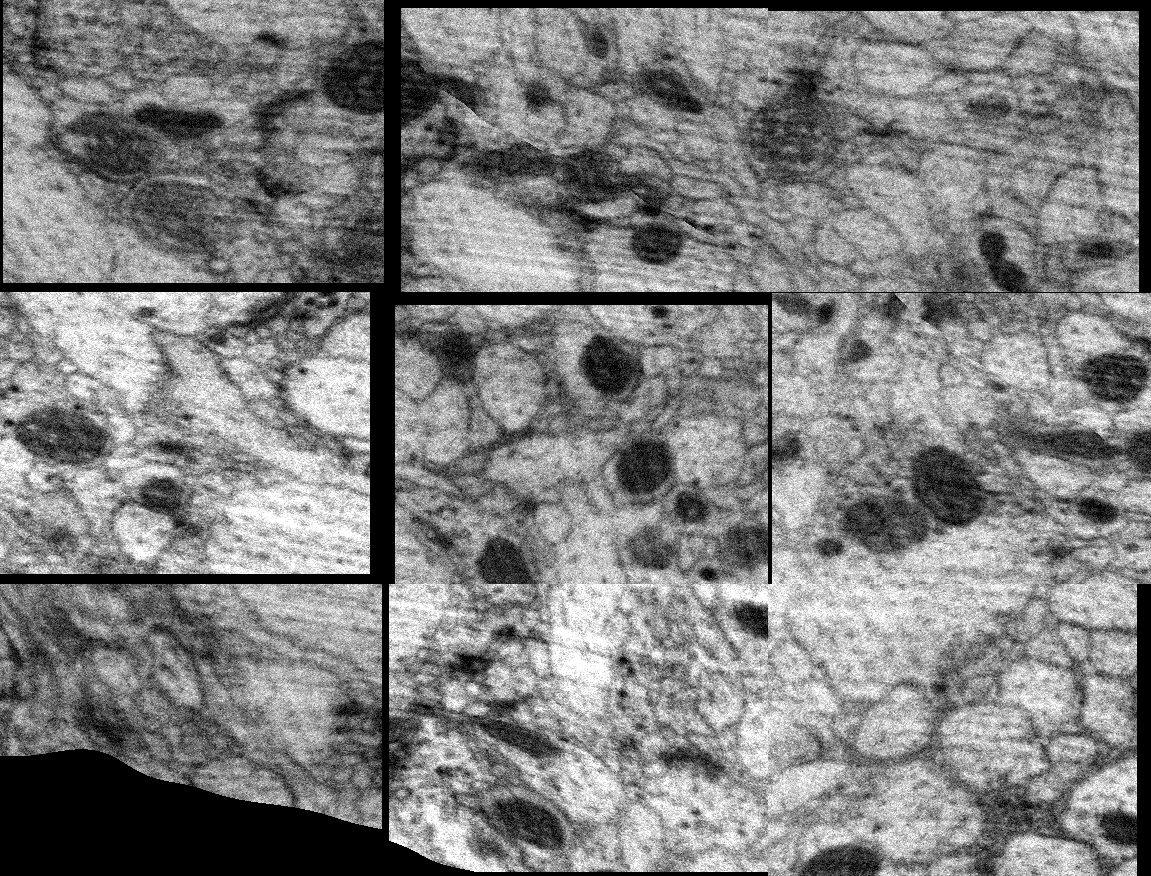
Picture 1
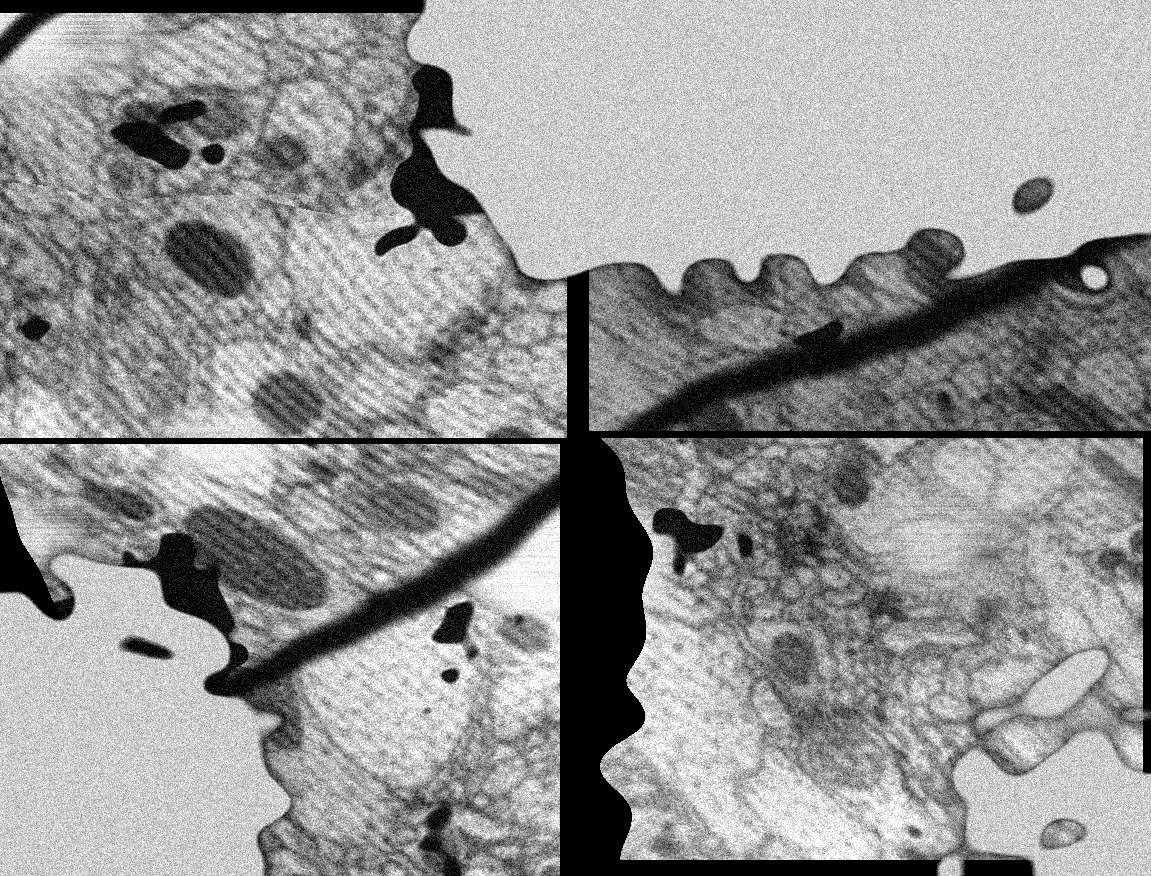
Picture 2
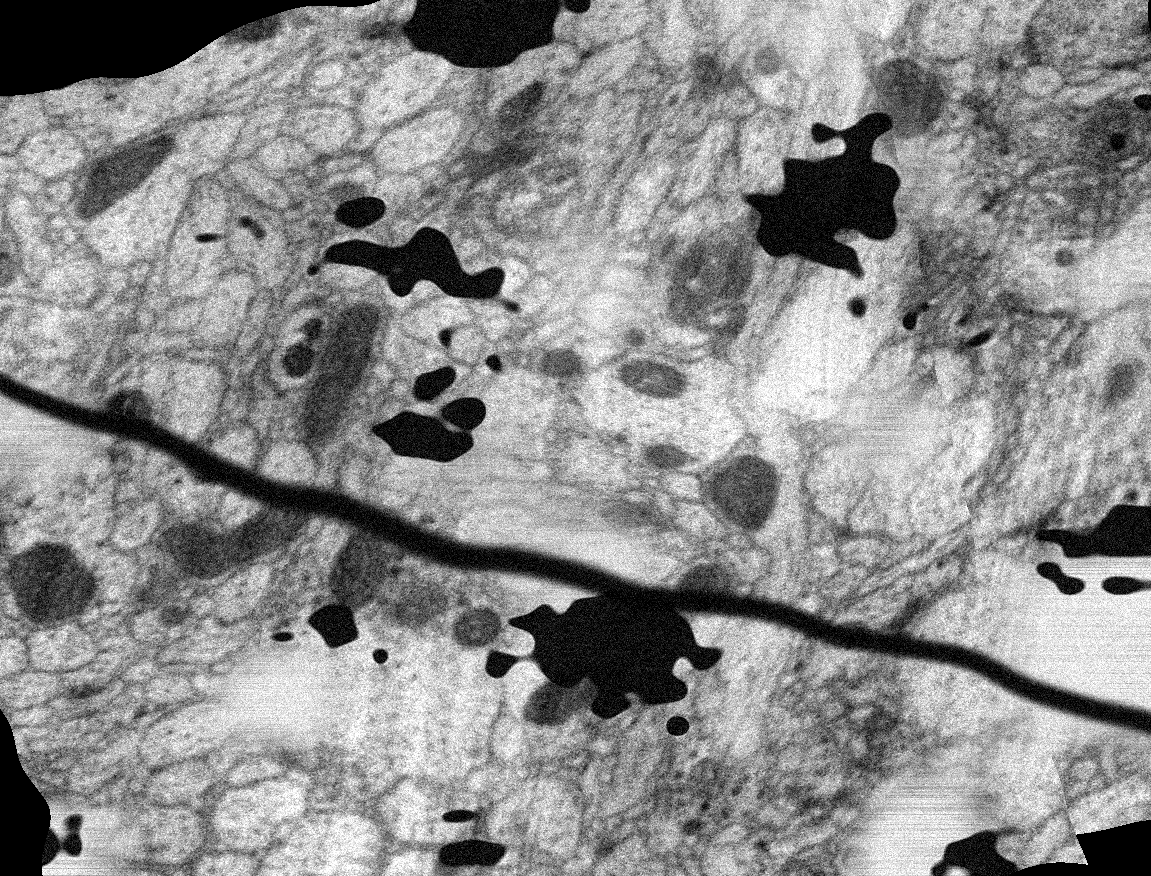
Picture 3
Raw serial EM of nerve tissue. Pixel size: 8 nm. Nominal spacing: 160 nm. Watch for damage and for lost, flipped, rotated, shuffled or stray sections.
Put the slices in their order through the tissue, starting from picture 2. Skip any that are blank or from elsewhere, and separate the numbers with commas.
2, 3, 1

